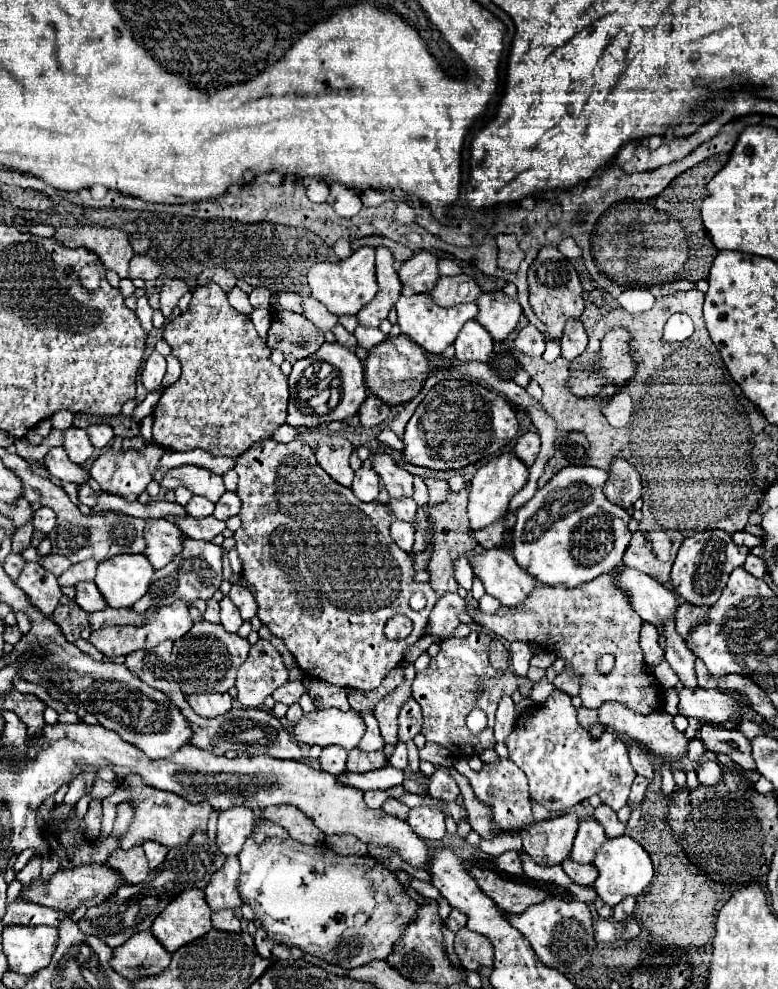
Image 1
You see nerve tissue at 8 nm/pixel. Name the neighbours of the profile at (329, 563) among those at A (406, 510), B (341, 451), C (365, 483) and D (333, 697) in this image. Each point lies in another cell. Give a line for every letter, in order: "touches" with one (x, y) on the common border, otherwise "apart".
A: touches (389, 511)
B: touches (328, 474)
C: touches (359, 498)
D: touches (328, 682)

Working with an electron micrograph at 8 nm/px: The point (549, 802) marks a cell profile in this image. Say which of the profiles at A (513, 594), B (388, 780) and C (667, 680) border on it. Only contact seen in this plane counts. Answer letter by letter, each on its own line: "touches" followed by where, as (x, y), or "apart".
A: apart
B: apart
C: apart

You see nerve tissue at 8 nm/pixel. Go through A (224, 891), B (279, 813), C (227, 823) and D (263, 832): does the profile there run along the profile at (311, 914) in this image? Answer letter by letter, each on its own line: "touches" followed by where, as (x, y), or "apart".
A: touches (237, 881)
B: touches (304, 843)
C: touches (242, 845)
D: touches (267, 838)

